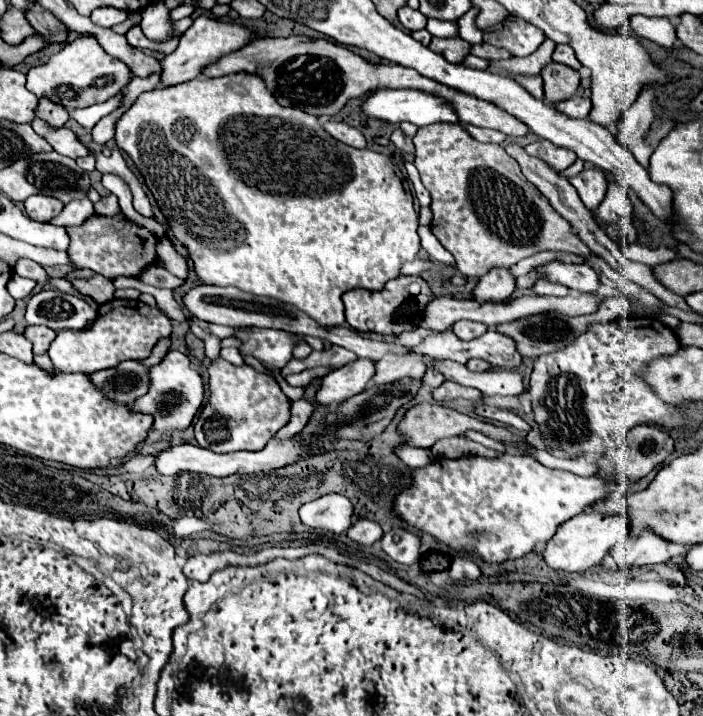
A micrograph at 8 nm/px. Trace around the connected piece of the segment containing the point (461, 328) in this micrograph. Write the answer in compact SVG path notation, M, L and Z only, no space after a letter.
M459 320L453 324L453 332L455 336L459 336L459 340L475 340L483 332L487 332L487 326L473 320Z

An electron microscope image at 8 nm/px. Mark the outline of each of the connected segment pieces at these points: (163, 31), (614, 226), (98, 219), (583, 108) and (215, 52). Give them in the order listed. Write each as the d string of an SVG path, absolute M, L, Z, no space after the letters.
M149 4L141 14L143 34L153 42L165 42L179 38L175 34L175 20L171 18L171 10L165 4Z
M617 182L609 184L605 200L597 208L595 216L599 220L599 226L611 240L621 242L621 232L623 232L623 240L635 242L637 230L631 220L631 204L629 204L625 188L621 184L617 184Z
M93 216L83 226L67 228L71 236L71 246L67 250L71 262L77 268L91 268L101 276L115 278L115 276L139 276L141 270L151 264L155 256L155 242L157 238L147 232L145 228L135 226L125 216Z
M575 96L573 100L557 102L555 108L559 108L559 112L565 112L565 116L571 116L571 118L587 118L591 110L591 100L585 96Z
M203 12L201 16L195 18L195 22L183 34L183 38L179 38L177 50L161 60L161 66L163 66L163 80L161 82L165 86L171 86L171 84L181 84L181 82L193 80L203 74L203 68L207 68L209 64L213 64L215 60L219 60L225 54L237 52L239 48L247 46L255 38L257 38L257 32L251 30L249 26L239 24L239 22L223 22L223 20L217 20L215 16Z

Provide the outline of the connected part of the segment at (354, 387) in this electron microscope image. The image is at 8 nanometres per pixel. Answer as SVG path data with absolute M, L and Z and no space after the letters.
M359 358L351 364L345 364L333 372L329 372L321 388L315 394L315 404L321 406L335 406L345 402L347 398L363 392L375 372L375 362L367 358Z

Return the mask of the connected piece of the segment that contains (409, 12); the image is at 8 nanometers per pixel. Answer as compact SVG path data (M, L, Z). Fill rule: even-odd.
M403 6L403 8L399 8L399 20L401 20L401 24L407 28L407 30L421 30L421 28L425 28L425 22L427 22L427 18L419 12L419 10L413 10L413 8L409 8L409 6Z

